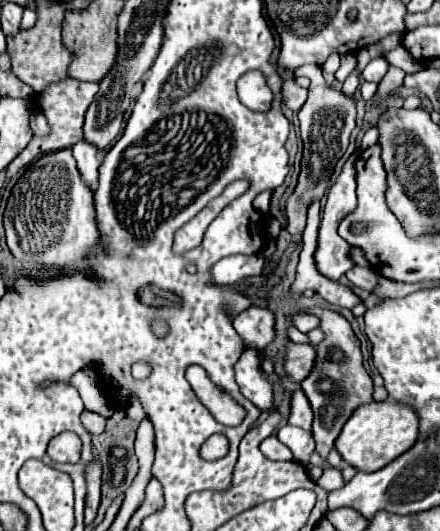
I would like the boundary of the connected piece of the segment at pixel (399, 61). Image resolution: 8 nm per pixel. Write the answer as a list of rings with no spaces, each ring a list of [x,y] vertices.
[[[398,46],[398,48],[390,50],[390,52],[386,52],[386,54],[384,54],[384,58],[386,58],[392,66],[402,68],[406,74],[410,74],[410,72],[418,72],[420,68],[424,68],[420,62],[412,60],[412,58],[408,56],[408,52],[406,52],[402,46]]]

